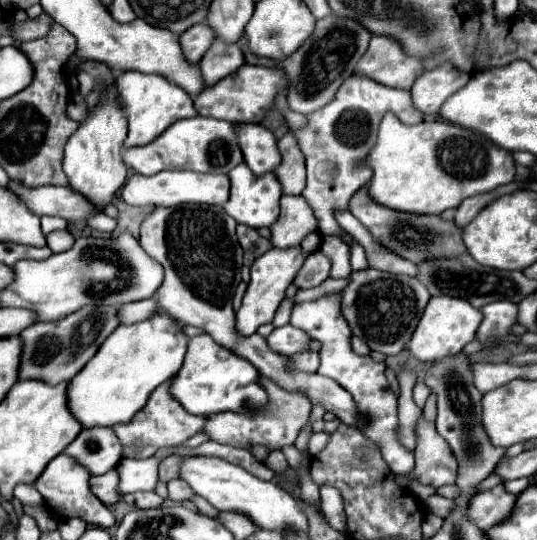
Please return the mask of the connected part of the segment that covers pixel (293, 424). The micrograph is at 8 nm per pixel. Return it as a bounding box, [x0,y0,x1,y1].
[202,375,312,453]

